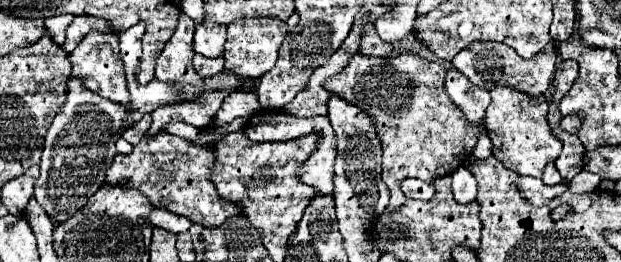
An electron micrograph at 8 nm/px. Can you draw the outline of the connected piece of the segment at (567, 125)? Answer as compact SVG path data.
M574 113L574 115L566 115L560 119L560 129L566 133L578 133L578 129L582 127L582 115Z

